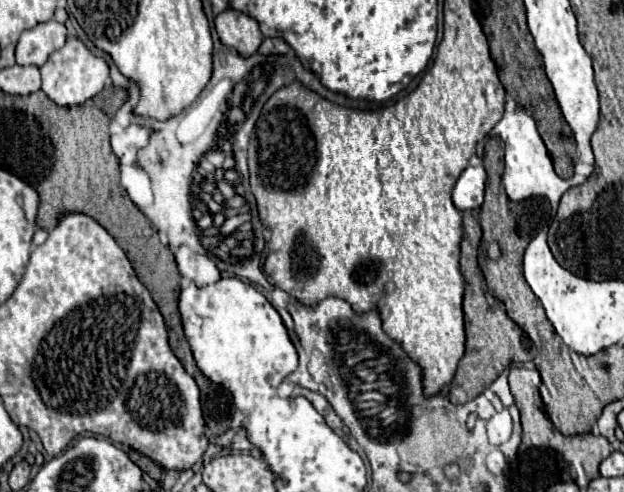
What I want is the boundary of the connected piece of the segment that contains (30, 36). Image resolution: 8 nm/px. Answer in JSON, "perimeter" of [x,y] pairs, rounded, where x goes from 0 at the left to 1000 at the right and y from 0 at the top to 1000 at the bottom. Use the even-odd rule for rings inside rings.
{"perimeter":[[[93,43],[61,47],[51,59],[42,59],[26,91],[26,128],[29,132],[71,132],[77,112],[96,100],[106,83],[106,55]]]}

